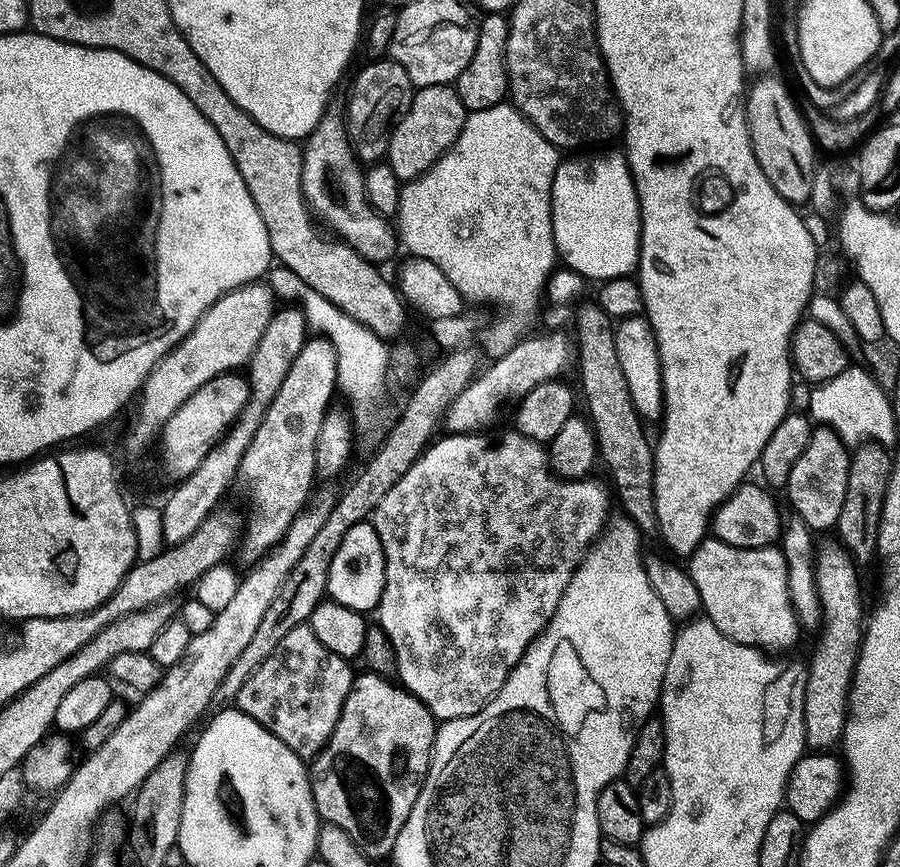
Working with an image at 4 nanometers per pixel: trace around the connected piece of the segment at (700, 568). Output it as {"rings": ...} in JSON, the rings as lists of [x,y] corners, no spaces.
{"rings":[[[708,538],[692,553],[690,563],[692,565],[687,565],[686,571],[701,595],[703,615],[723,636],[742,647],[767,650],[772,654],[780,654],[783,648],[792,648],[799,642],[802,635],[800,619],[796,616],[788,589],[788,564],[779,547],[736,549],[720,539]]]}

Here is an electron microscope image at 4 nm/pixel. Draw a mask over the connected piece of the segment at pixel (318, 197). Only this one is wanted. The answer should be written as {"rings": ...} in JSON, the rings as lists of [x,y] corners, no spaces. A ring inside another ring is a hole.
{"rings":[[[343,103],[329,104],[322,122],[318,122],[306,141],[302,170],[304,198],[321,225],[329,224],[337,232],[333,233],[343,243],[350,245],[363,260],[384,266],[398,249],[398,236],[393,225],[379,212],[375,212],[368,200],[366,172],[358,159],[357,149],[352,149],[354,137],[348,131],[345,112]]]}

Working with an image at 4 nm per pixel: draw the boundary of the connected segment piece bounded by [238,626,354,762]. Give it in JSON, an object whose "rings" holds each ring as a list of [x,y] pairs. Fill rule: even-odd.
{"rings":[[[301,626],[291,630],[290,634],[282,639],[281,645],[286,652],[292,650],[292,652],[306,654],[300,676],[306,674],[304,680],[308,678],[308,674],[314,676],[314,684],[310,688],[304,688],[308,684],[298,680],[298,686],[300,686],[298,692],[302,692],[302,694],[298,694],[298,698],[292,694],[288,696],[288,692],[280,694],[280,690],[284,690],[284,688],[280,688],[280,686],[276,688],[276,680],[268,682],[268,676],[270,676],[270,680],[272,680],[272,676],[278,678],[276,676],[278,670],[274,668],[274,662],[267,661],[249,678],[238,699],[239,711],[245,712],[250,718],[254,718],[254,722],[258,722],[266,730],[270,730],[270,734],[274,734],[282,742],[286,742],[286,746],[290,746],[290,750],[294,750],[294,754],[300,755],[301,752],[304,752],[301,758],[305,762],[315,760],[320,751],[328,745],[328,739],[334,734],[342,710],[346,706],[346,698],[350,694],[354,679],[354,671],[352,672],[351,668],[353,665],[347,659],[332,653],[330,649],[320,652],[322,646],[316,646],[318,641],[318,635],[310,626]],[[266,672],[268,672],[268,676],[266,676]],[[304,690],[310,690],[310,696]],[[278,696],[282,696],[282,698],[278,698]]]}

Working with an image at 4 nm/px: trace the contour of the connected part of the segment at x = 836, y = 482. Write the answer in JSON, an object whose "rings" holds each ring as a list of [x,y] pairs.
{"rings":[[[817,427],[812,433],[810,446],[806,454],[798,458],[798,466],[790,473],[790,482],[786,489],[788,500],[792,503],[795,515],[813,533],[830,533],[837,527],[846,505],[847,490],[850,486],[852,456],[849,445],[841,440],[831,428]]]}

